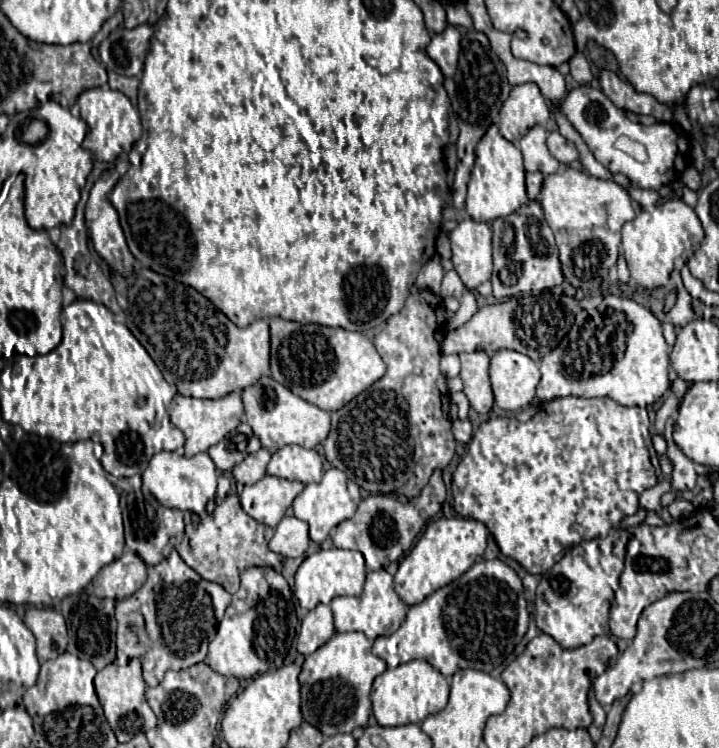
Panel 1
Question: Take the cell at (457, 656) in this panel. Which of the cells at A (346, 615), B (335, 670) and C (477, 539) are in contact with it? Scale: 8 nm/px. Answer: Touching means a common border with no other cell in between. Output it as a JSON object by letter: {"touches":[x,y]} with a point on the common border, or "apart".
{"A":{"touches":[397,629]},"B":{"touches":[378,656]},"C":{"touches":[446,584]}}

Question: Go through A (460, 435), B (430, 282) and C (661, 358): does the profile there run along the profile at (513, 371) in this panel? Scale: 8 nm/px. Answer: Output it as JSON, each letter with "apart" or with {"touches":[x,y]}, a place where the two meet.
{"A":"apart","B":"apart","C":{"touches":[538,382]}}

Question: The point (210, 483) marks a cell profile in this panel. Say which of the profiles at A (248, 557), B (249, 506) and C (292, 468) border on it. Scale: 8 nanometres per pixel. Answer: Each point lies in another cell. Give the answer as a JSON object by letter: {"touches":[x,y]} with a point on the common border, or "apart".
{"A":{"touches":[198,514]},"B":"apart","C":"apart"}

